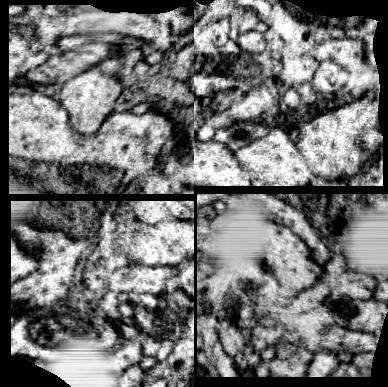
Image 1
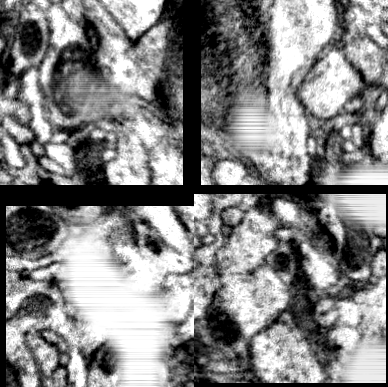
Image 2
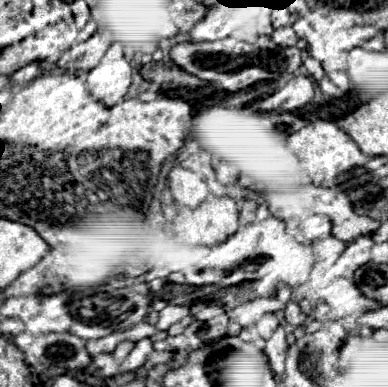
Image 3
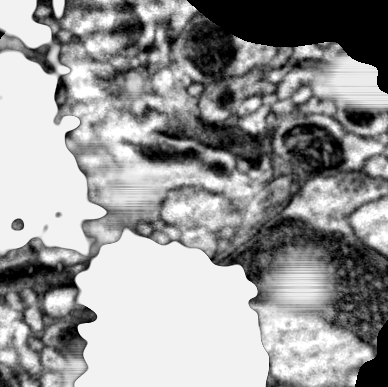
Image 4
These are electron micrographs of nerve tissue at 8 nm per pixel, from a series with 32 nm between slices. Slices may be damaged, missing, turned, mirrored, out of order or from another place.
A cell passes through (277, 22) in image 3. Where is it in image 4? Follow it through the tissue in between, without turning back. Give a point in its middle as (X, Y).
(50, 381)

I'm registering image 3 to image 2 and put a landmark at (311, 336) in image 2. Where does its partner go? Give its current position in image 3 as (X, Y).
(361, 98)

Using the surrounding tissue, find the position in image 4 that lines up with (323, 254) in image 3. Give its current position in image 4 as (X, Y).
(91, 131)

